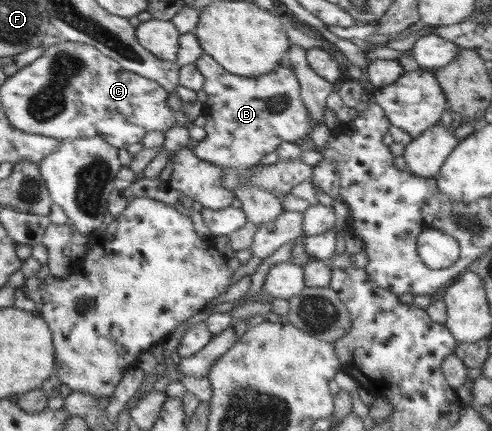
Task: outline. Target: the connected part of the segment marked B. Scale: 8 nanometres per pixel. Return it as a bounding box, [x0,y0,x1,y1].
[191,53,309,169]

